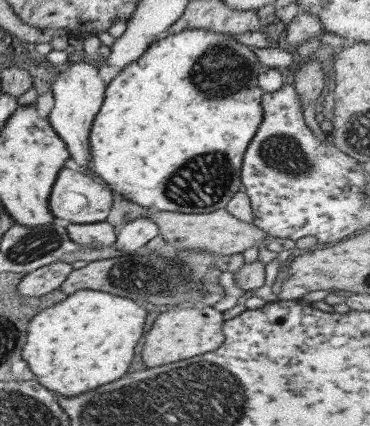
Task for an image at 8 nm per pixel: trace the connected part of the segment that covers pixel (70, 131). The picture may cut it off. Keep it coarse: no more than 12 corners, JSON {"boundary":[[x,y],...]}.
{"boundary":[[67,62],[47,116],[89,168],[89,128],[103,101],[97,66]]}

